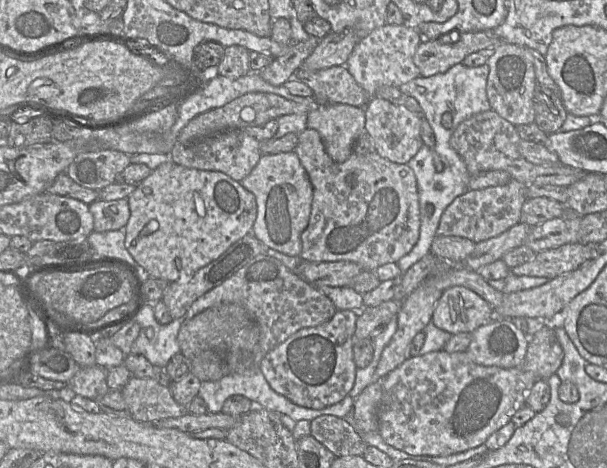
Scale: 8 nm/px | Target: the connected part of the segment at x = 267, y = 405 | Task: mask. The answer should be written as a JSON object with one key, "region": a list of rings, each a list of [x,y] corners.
{"region":[[[260,367],[256,369],[245,370],[240,373],[233,373],[222,377],[217,381],[203,381],[200,384],[198,395],[205,401],[207,411],[209,413],[221,413],[222,406],[226,399],[233,395],[242,395],[252,401],[254,407],[266,409],[271,412],[276,412],[280,415],[289,416],[295,422],[308,420],[312,421],[316,417],[322,415],[334,415],[336,417],[344,418],[351,414],[353,409],[353,401],[350,395],[347,395],[340,402],[322,409],[311,409],[303,406],[299,406],[283,395],[274,391],[265,376],[263,375]]]}

